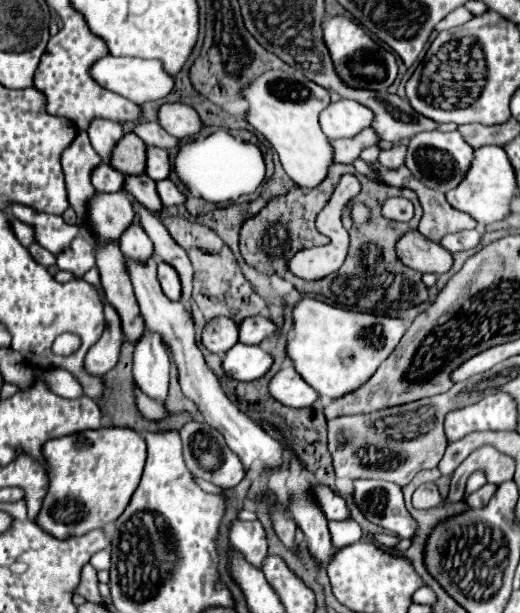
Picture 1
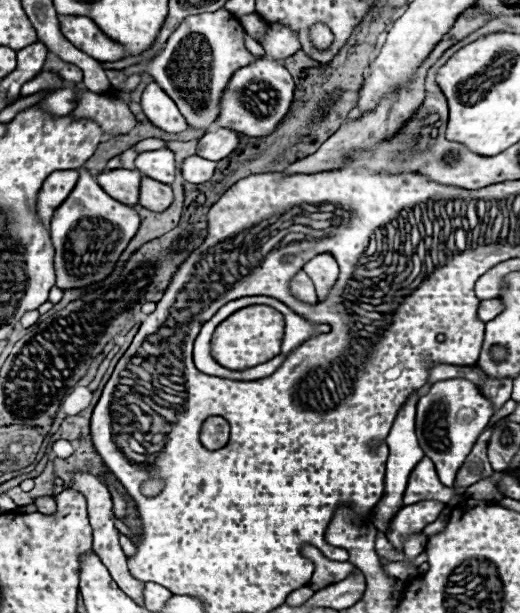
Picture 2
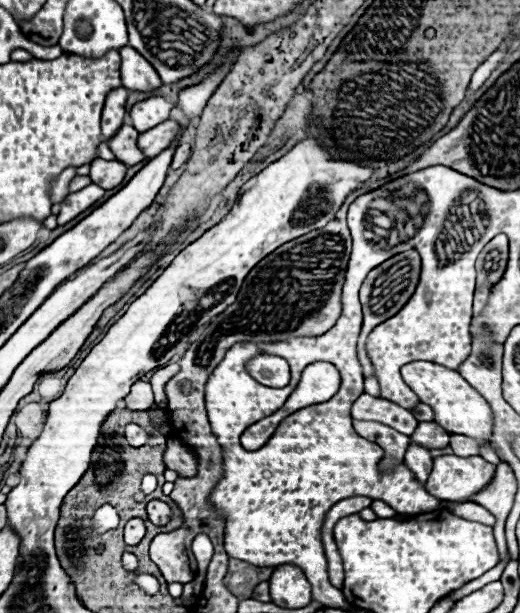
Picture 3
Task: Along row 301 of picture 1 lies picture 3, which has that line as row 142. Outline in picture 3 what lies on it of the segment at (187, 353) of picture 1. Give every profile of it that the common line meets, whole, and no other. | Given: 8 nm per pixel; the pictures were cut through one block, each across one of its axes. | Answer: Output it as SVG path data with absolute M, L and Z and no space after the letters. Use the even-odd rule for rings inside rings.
M166 120L160 126L154 126L154 130L146 130L138 136L138 148L144 152L146 158L154 158L162 150L166 150L172 140L178 136L180 126L174 120Z

